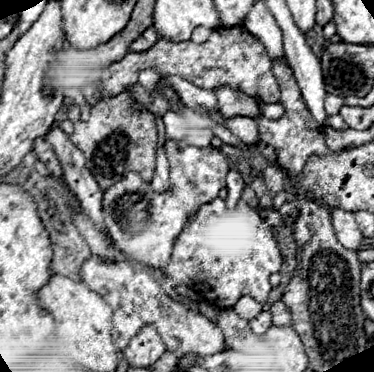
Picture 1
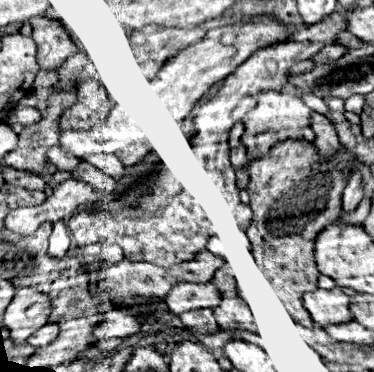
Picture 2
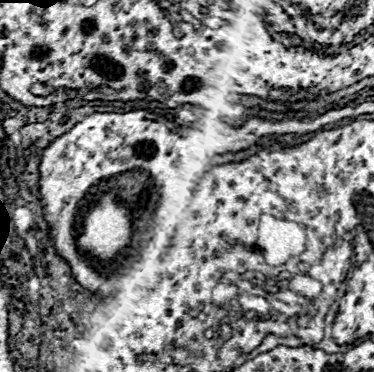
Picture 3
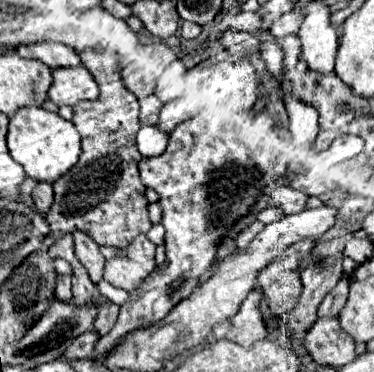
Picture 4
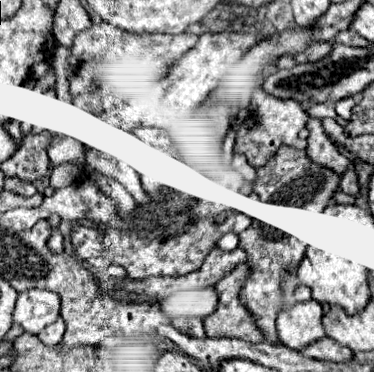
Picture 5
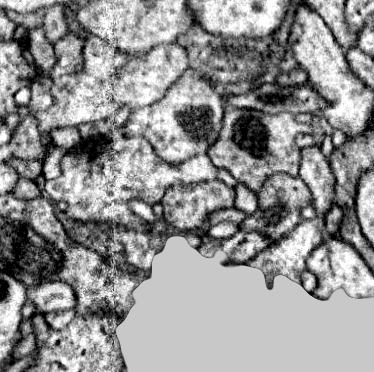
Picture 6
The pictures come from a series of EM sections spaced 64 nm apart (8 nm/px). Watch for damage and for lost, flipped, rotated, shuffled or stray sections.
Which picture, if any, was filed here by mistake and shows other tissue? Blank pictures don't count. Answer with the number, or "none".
3

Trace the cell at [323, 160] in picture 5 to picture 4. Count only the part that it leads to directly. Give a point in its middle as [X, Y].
[87, 252]

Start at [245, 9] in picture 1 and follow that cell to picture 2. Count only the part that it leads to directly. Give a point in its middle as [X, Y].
[328, 307]

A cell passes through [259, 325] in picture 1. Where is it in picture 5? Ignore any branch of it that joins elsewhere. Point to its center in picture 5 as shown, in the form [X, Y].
[31, 163]

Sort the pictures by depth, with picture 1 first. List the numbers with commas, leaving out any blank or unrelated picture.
1, 6, 5, 2, 4

